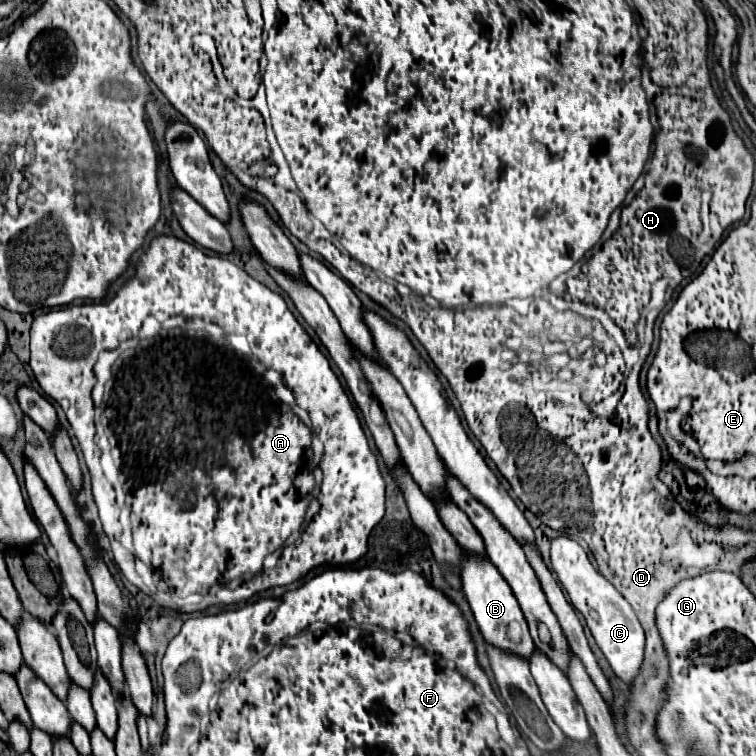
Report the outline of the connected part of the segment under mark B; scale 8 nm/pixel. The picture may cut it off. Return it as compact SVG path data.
M464 550L464 556L468 556L468 560L464 562L464 576L460 576L462 590L470 602L472 616L474 616L482 636L486 638L486 642L490 642L502 650L512 650L512 652L518 652L524 658L528 658L534 650L534 642L530 638L526 620L522 616L522 610L518 606L508 582L500 576L496 566L488 558L476 556L474 552L468 552L468 550Z

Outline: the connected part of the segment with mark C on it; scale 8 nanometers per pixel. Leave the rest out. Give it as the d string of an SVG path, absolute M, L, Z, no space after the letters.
M560 534L550 538L550 564L562 588L568 592L570 604L584 616L598 648L604 652L614 674L624 682L632 682L644 656L644 632L630 604L614 590L614 586L590 564L578 542Z

